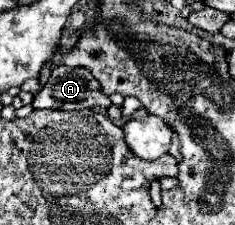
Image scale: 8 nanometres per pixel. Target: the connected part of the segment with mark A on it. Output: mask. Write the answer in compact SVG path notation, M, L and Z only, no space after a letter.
M55 66L45 88L33 98L35 110L83 110L93 106L109 108L111 100L101 94L99 82L85 68Z

